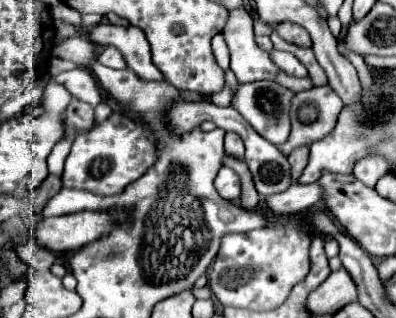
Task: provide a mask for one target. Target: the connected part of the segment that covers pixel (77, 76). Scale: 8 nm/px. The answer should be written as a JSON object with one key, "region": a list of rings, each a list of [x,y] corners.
{"region":[[[76,66],[74,70],[62,72],[62,74],[56,76],[56,82],[60,82],[74,98],[78,98],[82,102],[88,102],[90,106],[100,104],[98,84],[96,84],[94,76],[86,68]]]}

